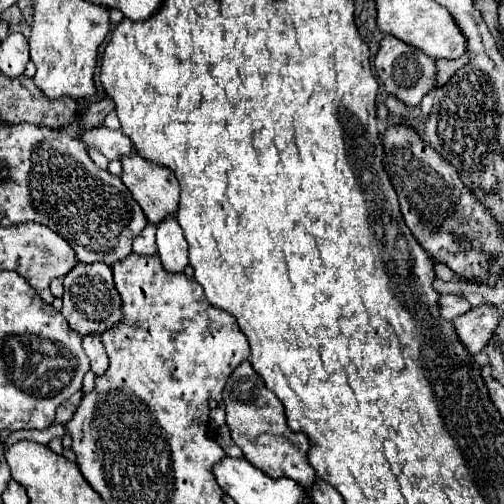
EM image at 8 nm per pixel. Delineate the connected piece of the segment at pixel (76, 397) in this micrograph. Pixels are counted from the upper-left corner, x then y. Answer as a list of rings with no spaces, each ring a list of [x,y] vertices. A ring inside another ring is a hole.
[[[80,389],[80,391],[76,391],[68,401],[64,401],[64,403],[56,409],[56,421],[54,421],[54,423],[66,425],[66,423],[70,421],[70,417],[76,413],[76,409],[78,409],[78,405],[80,405],[80,401],[82,401],[82,395],[84,395],[84,391]]]

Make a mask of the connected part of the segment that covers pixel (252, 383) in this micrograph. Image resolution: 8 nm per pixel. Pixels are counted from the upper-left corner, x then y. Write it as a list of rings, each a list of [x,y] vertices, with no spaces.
[[[250,361],[240,363],[228,377],[224,387],[224,403],[226,425],[230,427],[232,441],[244,451],[244,457],[274,479],[290,477],[298,481],[302,487],[310,489],[310,485],[316,479],[316,473],[306,457],[310,445],[308,437],[304,437],[304,433],[292,433],[288,429],[280,399],[266,389],[262,377],[254,371]]]

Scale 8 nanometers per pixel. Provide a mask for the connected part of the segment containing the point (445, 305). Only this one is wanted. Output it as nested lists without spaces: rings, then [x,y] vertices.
[[[440,295],[438,299],[438,309],[440,309],[440,317],[446,321],[452,321],[458,315],[464,315],[468,311],[468,299],[462,295]]]

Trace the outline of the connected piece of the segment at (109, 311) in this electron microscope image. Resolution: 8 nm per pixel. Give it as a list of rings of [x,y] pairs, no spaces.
[[[76,263],[74,269],[64,277],[64,307],[62,315],[70,323],[70,327],[80,333],[102,333],[110,325],[118,323],[122,319],[120,311],[120,297],[112,281],[112,269],[106,263]]]

